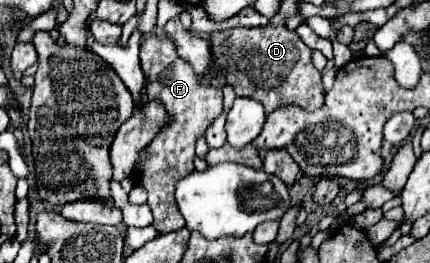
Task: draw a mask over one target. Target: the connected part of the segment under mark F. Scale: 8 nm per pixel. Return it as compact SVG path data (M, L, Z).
M144 39L140 47L140 61L146 77L146 99L158 99L164 105L170 123L166 123L162 131L158 131L158 135L142 149L146 153L146 159L140 161L134 173L134 183L142 185L148 193L148 205L154 215L152 225L162 233L172 233L184 227L184 219L178 211L178 205L174 203L176 183L194 171L196 139L202 137L206 127L224 113L222 91L202 83L190 63L186 63L186 59L178 55L176 45L170 39Z

